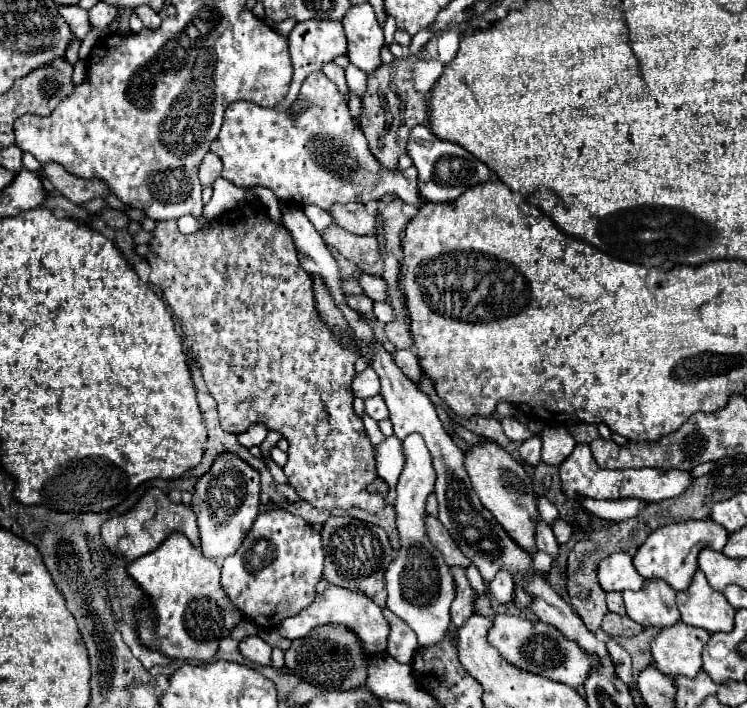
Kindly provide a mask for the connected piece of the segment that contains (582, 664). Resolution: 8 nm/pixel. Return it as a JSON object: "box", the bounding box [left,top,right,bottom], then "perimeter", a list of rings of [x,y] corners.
{"box":[488,614,600,688],"perimeter":[[[498,614],[494,618],[494,626],[488,632],[488,642],[500,650],[500,654],[510,660],[514,666],[528,670],[532,674],[540,674],[544,678],[550,678],[554,682],[568,684],[572,688],[582,686],[582,682],[588,678],[588,674],[596,668],[600,668],[600,660],[594,658],[594,654],[588,654],[576,646],[576,642],[566,640],[560,630],[554,626],[548,626],[544,622],[532,622],[520,616],[508,616]]]}

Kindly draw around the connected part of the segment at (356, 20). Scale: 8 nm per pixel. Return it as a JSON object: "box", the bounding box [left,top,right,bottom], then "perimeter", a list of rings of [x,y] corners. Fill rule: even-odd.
{"box":[342,2,384,74],"perimeter":[[[368,2],[352,6],[342,18],[344,34],[348,38],[348,58],[366,74],[380,66],[380,48],[384,46],[382,28],[376,22],[374,10]]]}

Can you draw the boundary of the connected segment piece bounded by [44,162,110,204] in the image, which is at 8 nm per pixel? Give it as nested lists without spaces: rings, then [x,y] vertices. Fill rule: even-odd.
[[[50,162],[44,166],[44,174],[48,176],[48,180],[54,184],[54,188],[68,198],[70,202],[82,204],[88,202],[92,198],[104,198],[110,194],[108,186],[104,186],[104,182],[100,180],[82,180],[76,178],[72,174],[68,174],[60,164]]]

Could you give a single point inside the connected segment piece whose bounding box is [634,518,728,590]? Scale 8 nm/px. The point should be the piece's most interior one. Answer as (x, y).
(669, 553)

